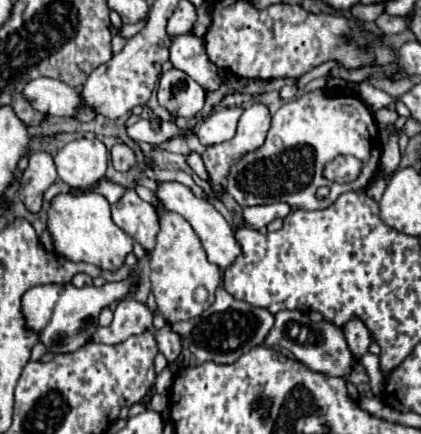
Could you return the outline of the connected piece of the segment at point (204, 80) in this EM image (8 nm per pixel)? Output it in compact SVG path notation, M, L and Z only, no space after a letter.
M182 34L172 38L170 48L170 62L174 68L186 72L190 78L194 78L204 92L214 92L220 88L224 70L214 66L204 50L204 40L196 38L192 34Z

